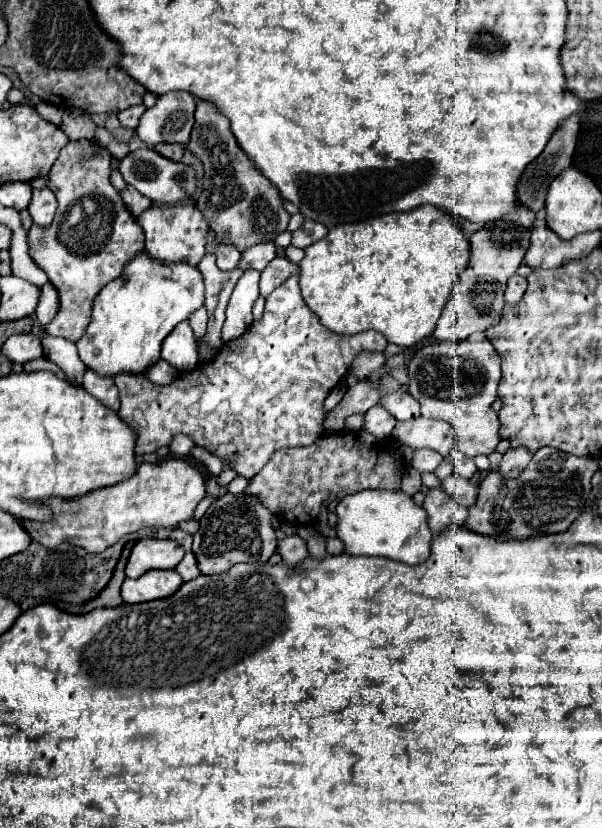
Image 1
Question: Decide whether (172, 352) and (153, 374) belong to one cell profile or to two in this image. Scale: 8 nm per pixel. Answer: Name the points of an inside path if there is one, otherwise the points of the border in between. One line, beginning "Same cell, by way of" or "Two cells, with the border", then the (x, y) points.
Two cells, with the border (161, 358), (165, 359), (168, 363), (170, 363), (170, 365), (173, 365), (180, 373)

